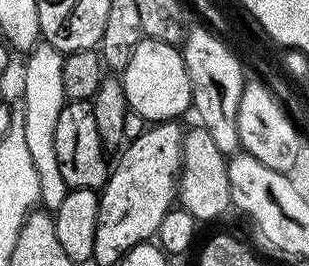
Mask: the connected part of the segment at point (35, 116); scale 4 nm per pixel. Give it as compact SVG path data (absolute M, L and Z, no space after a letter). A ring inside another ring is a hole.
M40 43L30 50L27 62L23 65L23 100L25 111L26 145L29 146L30 158L33 159L40 179L40 202L49 211L61 205L67 194L67 184L58 170L57 150L53 148L53 135L57 135L57 118L61 107L67 101L65 79L63 78L64 54L49 44Z

